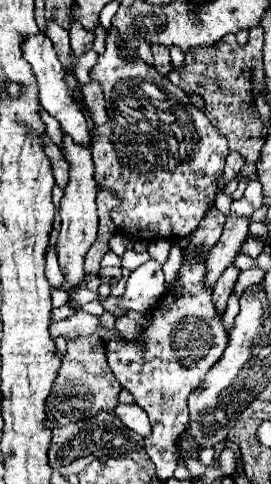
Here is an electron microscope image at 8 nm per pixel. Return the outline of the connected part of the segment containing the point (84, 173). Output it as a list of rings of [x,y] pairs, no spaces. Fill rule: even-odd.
[[[64,136],[64,152],[66,152],[66,160],[70,164],[70,182],[64,188],[64,198],[60,202],[62,228],[60,228],[54,248],[56,248],[58,264],[60,264],[60,270],[66,278],[66,282],[70,282],[72,288],[76,290],[84,282],[84,276],[86,276],[86,272],[84,272],[86,252],[96,240],[96,228],[98,228],[96,192],[98,192],[98,186],[94,184],[94,164],[92,164],[92,156],[90,156],[92,150],[78,146],[70,140],[70,136]]]

